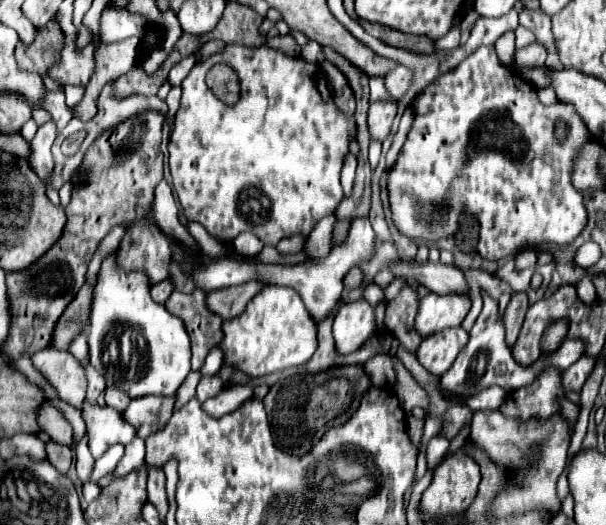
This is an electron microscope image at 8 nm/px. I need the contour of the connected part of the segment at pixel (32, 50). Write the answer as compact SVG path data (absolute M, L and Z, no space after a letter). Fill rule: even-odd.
M51 20L45 28L37 30L35 42L29 46L17 46L17 62L21 68L37 74L45 74L51 64L59 60L59 52L63 48L63 34L55 20Z

